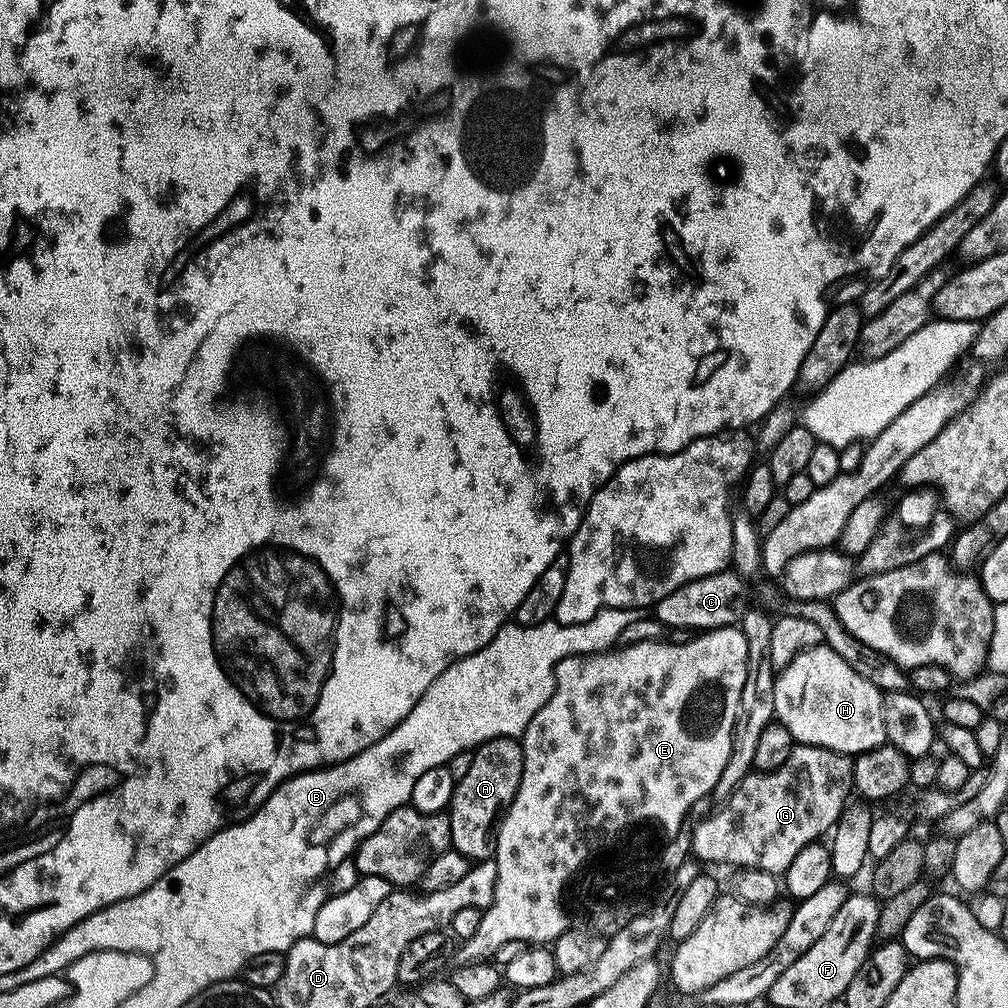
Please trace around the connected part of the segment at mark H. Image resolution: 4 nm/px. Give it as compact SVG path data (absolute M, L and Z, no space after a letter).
M819 644L816 648L811 648L802 654L798 654L798 658L794 658L794 662L790 662L790 666L779 669L778 675L775 677L775 682L775 719L779 721L779 723L784 724L786 726L786 730L790 730L792 739L797 745L809 744L815 748L829 748L832 752L859 754L861 752L869 752L870 750L879 748L881 744L887 741L888 735L886 734L886 722L882 722L882 706L884 705L884 697L880 689L875 688L870 682L866 682L866 678L862 678L862 674L858 674L858 670L854 670L854 666L850 666L850 662L846 662L846 658L838 658L838 654L834 654L834 650L830 650L827 644Z

